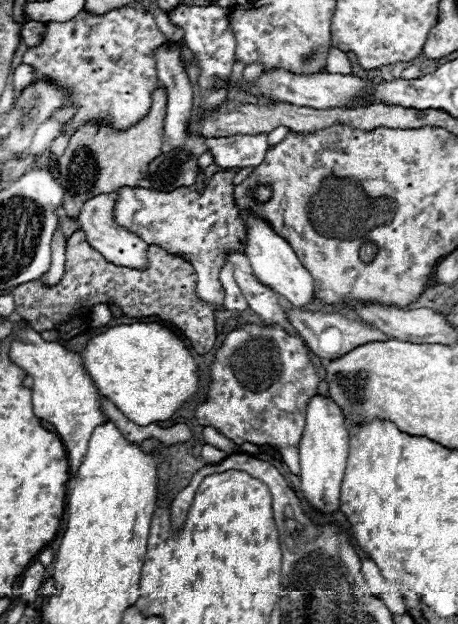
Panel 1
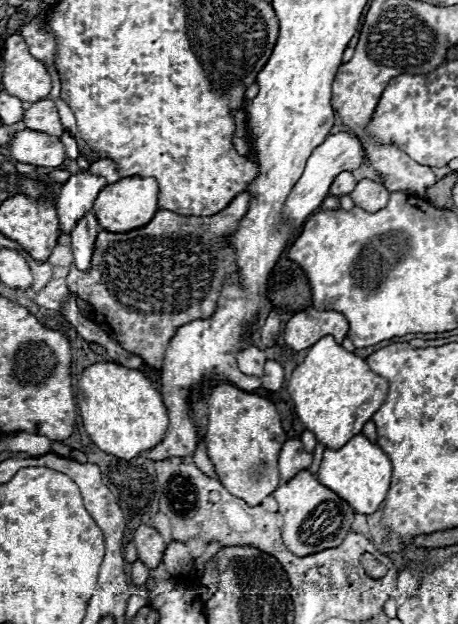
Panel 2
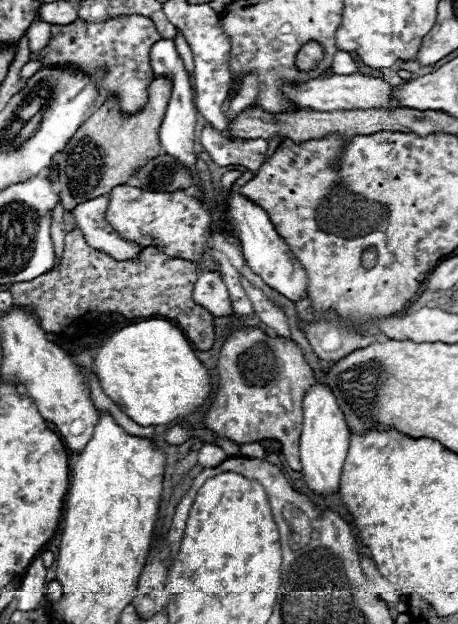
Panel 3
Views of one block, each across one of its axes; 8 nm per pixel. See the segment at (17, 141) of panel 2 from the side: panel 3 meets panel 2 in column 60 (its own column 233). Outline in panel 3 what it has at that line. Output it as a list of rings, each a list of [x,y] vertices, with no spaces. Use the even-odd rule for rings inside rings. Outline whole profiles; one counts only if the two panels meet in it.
[[[204,124],[202,132],[200,132],[200,142],[202,148],[210,154],[210,158],[218,164],[218,166],[230,166],[230,164],[242,164],[246,166],[250,172],[258,172],[260,164],[264,160],[264,154],[268,150],[268,142],[262,138],[256,140],[236,140],[230,142],[226,138],[222,138],[212,124]]]

